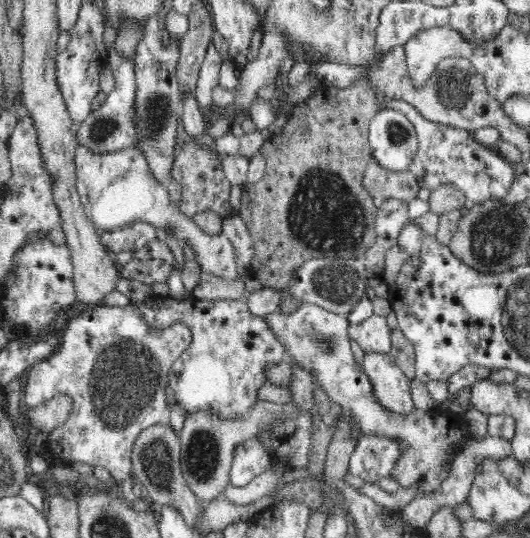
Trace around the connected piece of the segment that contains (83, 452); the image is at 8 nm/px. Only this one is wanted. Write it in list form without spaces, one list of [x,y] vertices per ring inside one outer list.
[[[105,304],[99,306],[77,306],[73,309],[73,320],[66,326],[66,330],[61,336],[61,344],[51,356],[43,358],[41,361],[37,361],[32,364],[32,368],[27,368],[27,384],[25,384],[25,404],[29,407],[36,407],[48,400],[51,400],[54,396],[61,394],[68,394],[73,399],[72,409],[69,414],[69,418],[64,422],[63,425],[55,427],[49,433],[49,446],[51,446],[51,452],[57,454],[57,458],[61,458],[63,462],[72,462],[72,464],[88,464],[89,466],[103,466],[109,470],[112,475],[110,482],[114,487],[119,490],[126,489],[128,483],[132,480],[133,465],[131,465],[131,458],[134,448],[134,443],[137,438],[141,435],[141,432],[145,428],[155,424],[168,424],[169,421],[169,410],[167,407],[167,389],[168,389],[168,376],[171,366],[177,360],[179,356],[183,355],[183,352],[187,351],[188,347],[191,347],[192,333],[190,329],[180,322],[169,328],[150,328],[147,326],[147,322],[140,315],[140,312],[130,304],[125,307],[109,307]]]

